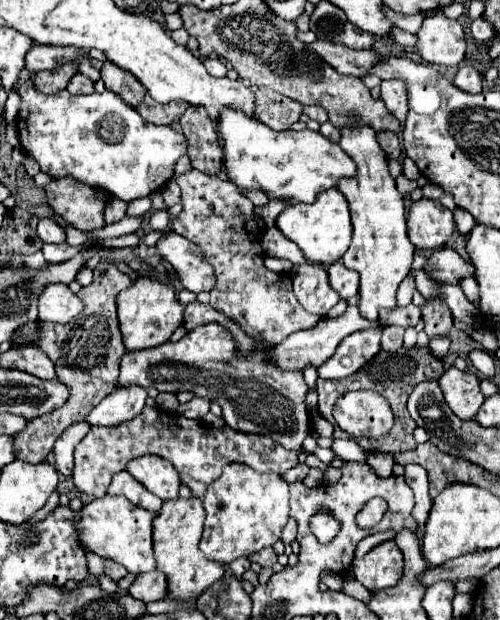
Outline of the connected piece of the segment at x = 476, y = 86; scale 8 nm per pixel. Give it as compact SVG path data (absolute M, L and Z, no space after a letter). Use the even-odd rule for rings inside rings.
M462 65L454 77L454 85L466 93L482 93L482 75L472 65Z

